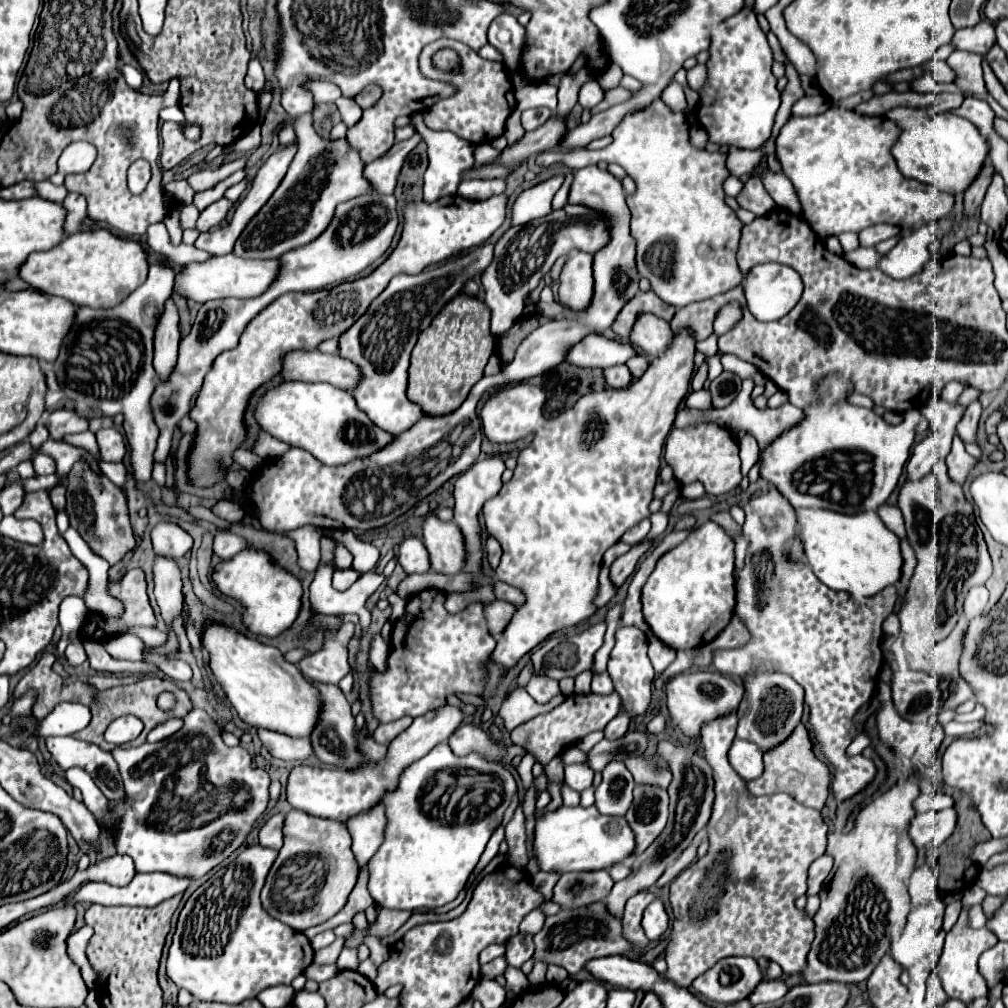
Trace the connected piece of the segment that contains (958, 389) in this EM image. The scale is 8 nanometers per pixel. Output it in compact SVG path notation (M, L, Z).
M950 382L950 384L946 384L944 388L942 388L942 400L946 400L946 402L954 402L960 394L962 394L962 390L964 390L964 386L960 384L960 382Z

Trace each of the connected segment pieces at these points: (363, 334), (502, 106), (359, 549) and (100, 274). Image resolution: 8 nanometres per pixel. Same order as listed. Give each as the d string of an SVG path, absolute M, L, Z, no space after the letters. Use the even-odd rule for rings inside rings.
M494 242L470 248L460 256L454 256L444 264L420 274L394 276L386 290L358 318L358 322L354 322L354 326L350 326L350 330L338 338L338 356L362 368L362 382L350 394L354 396L356 406L374 422L374 426L396 436L424 416L422 410L406 398L410 352L418 334L432 324L434 316L446 306L446 302L460 294L468 280L480 276L484 268L490 266L490 260L494 260Z
M440 38L438 50L440 48L454 48L460 54L462 70L460 70L460 74L450 74L450 78L448 78L448 82L456 88L456 92L450 98L440 100L432 108L428 108L424 112L424 124L430 130L450 130L456 136L460 136L472 144L486 144L486 142L492 142L494 138L502 136L506 118L510 116L510 108L514 110L514 106L516 106L514 90L506 76L504 66L498 62L480 58L466 44L452 40L452 38Z
M334 530L326 536L332 542L340 542L342 546L346 546L350 550L350 554L354 556L354 570L356 572L368 572L376 566L376 562L380 558L380 552L372 544L358 540L352 530Z
M82 230L66 236L58 246L36 252L18 268L18 278L40 292L70 300L74 306L112 308L134 292L148 276L148 256L134 240L118 238L108 230Z

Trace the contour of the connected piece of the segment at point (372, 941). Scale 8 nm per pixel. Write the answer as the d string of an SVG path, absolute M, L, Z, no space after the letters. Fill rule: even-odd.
M367 935L365 938L365 945L370 949L370 960L379 966L382 962L388 959L390 954L389 947L382 946L380 939L372 935Z

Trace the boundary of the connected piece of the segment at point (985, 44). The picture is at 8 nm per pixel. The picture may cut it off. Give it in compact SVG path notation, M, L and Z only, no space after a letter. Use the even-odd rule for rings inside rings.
M982 20L980 24L976 24L974 28L964 28L958 30L952 44L956 46L956 50L970 50L970 52L980 52L982 56L992 48L992 44L996 42L996 36L992 34L992 24Z

